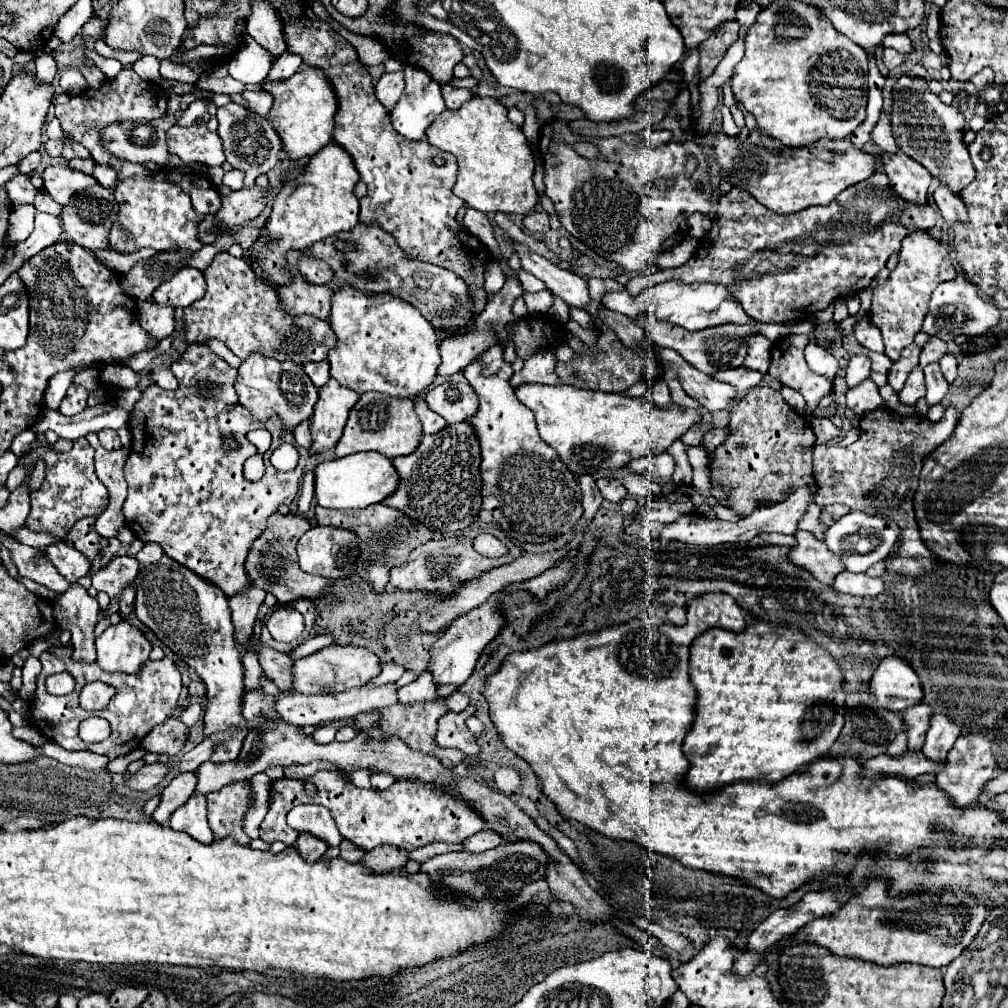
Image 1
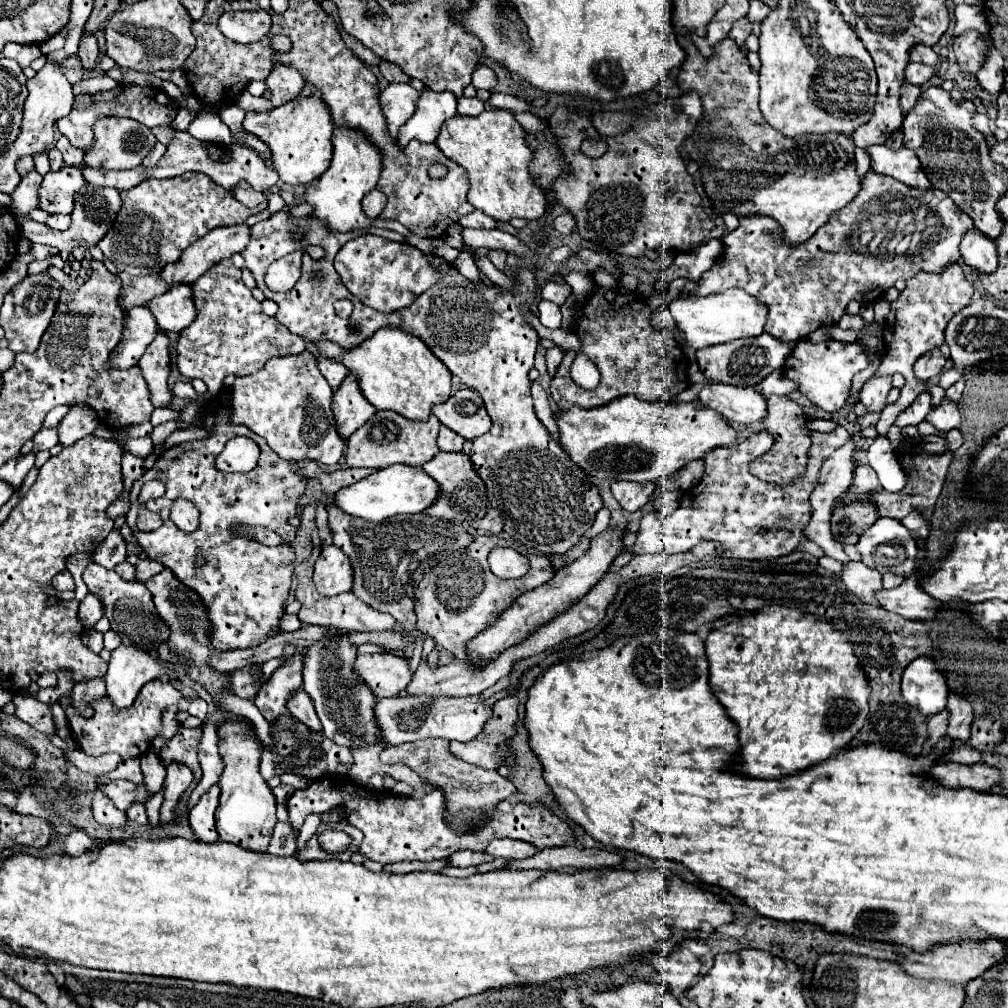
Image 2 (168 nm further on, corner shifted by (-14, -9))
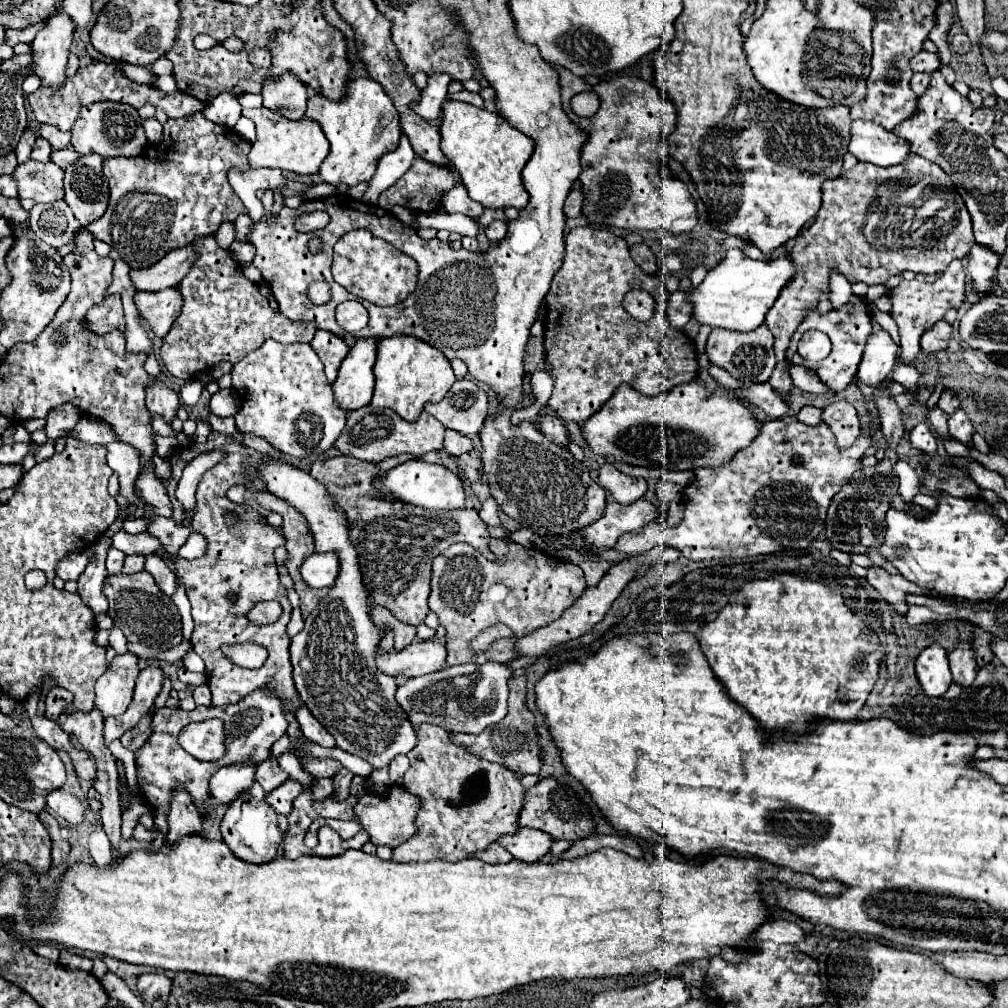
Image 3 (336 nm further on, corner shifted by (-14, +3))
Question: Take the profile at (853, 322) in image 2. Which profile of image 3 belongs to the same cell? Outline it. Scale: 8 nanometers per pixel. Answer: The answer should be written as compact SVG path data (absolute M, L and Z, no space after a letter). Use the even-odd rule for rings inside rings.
M832 274L832 294L830 294L830 302L834 308L840 308L842 304L846 304L852 298L852 288L848 284L848 280L842 274Z

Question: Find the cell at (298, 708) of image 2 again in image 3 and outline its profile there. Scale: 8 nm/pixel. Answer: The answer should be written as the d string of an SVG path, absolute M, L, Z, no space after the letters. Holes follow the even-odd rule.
M302 704L302 706L296 710L296 720L298 720L298 724L300 724L302 734L304 734L308 740L318 742L320 746L336 746L332 734L328 734L328 730L326 730L312 714L308 714L308 706L306 706L306 704Z

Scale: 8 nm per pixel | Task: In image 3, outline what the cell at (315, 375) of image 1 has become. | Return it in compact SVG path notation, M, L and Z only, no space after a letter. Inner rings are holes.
M316 330L310 344L316 350L318 358L322 360L328 380L334 382L336 374L338 374L338 368L340 368L342 360L346 358L348 350L350 350L348 344L342 338L336 338L334 334L328 334L326 330Z

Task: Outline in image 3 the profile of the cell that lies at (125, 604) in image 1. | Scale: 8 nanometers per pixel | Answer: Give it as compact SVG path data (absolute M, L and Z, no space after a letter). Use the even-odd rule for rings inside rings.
M148 572L138 574L108 574L104 580L104 596L110 602L108 616L114 620L128 642L142 642L146 646L172 648L182 640L182 622L174 602L162 594Z

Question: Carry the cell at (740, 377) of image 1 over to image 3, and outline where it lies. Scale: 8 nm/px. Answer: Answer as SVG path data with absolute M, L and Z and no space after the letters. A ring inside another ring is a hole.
M790 366L788 374L794 382L794 386L798 386L804 392L814 392L814 394L822 394L824 386L820 386L820 378L816 378L816 372L812 368L806 366Z

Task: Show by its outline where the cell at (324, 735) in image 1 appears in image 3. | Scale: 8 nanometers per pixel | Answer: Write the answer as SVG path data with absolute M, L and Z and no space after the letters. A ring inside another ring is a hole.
M486 662L486 664L460 664L448 666L434 674L424 676L424 690L418 680L406 680L396 688L396 702L408 714L412 726L424 722L440 726L448 732L480 734L484 728L498 724L506 716L508 700L508 678L512 670L506 664Z

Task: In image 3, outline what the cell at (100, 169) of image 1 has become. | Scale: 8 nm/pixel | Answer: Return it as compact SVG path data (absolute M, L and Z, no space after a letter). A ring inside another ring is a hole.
M150 118L150 120L144 120L144 130L146 130L146 136L148 136L148 142L150 146L158 144L162 140L162 124L156 120L156 118Z

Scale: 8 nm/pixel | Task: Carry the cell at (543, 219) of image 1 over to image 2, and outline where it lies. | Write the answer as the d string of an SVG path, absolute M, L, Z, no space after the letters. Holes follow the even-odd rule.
M564 212L564 214L560 214L560 216L556 218L554 226L556 226L556 230L558 230L560 234L570 234L570 232L576 228L576 220L574 220L574 216L572 216L570 212Z

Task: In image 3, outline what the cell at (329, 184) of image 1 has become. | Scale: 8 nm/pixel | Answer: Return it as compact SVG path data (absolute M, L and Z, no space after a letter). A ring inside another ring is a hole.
M372 78L351 79L346 87L346 98L340 102L332 102L322 94L314 94L308 98L306 116L320 122L330 142L330 154L322 162L318 174L334 188L340 188L340 184L350 188L358 182L370 180L376 172L378 160L398 148L400 114L382 84Z

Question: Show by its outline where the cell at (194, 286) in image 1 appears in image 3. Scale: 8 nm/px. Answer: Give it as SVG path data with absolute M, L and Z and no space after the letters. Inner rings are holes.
M176 286L160 292L136 292L134 302L140 314L146 318L148 326L160 338L168 334L172 322L180 316L182 310L182 294Z

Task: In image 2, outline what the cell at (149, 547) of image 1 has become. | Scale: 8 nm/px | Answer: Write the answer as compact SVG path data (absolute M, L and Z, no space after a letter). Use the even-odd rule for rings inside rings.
M150 558L140 560L140 562L136 564L136 580L146 582L150 576L158 574L160 570L164 570L164 566L162 566L160 562L154 562L154 560L150 560Z

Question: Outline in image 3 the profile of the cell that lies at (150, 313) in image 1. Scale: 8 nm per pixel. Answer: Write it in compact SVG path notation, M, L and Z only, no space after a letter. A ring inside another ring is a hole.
M154 376L154 380L146 388L146 406L150 414L162 414L170 422L176 414L178 404L180 404L178 394L170 390L158 376Z

